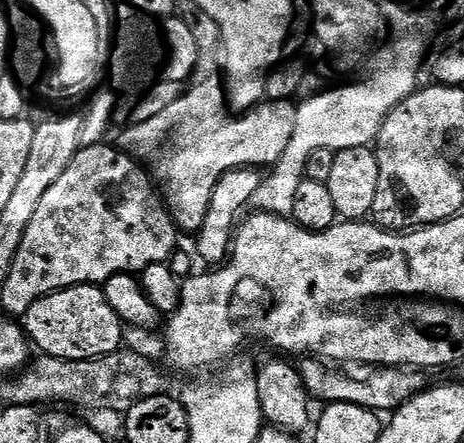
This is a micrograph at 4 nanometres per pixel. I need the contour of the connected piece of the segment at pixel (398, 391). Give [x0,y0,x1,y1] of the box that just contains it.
[300,360,426,412]

